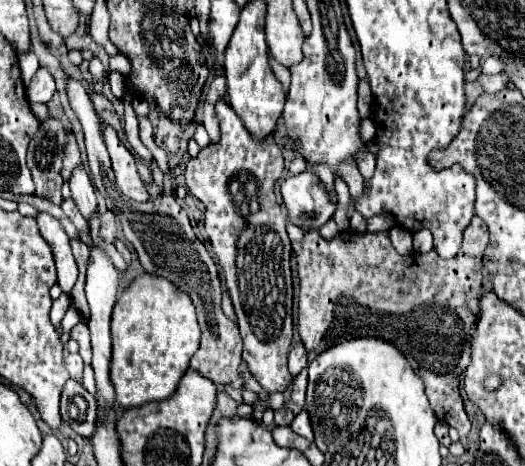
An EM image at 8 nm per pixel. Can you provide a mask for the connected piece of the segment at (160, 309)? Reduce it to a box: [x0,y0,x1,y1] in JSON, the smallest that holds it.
[110,274,200,408]

